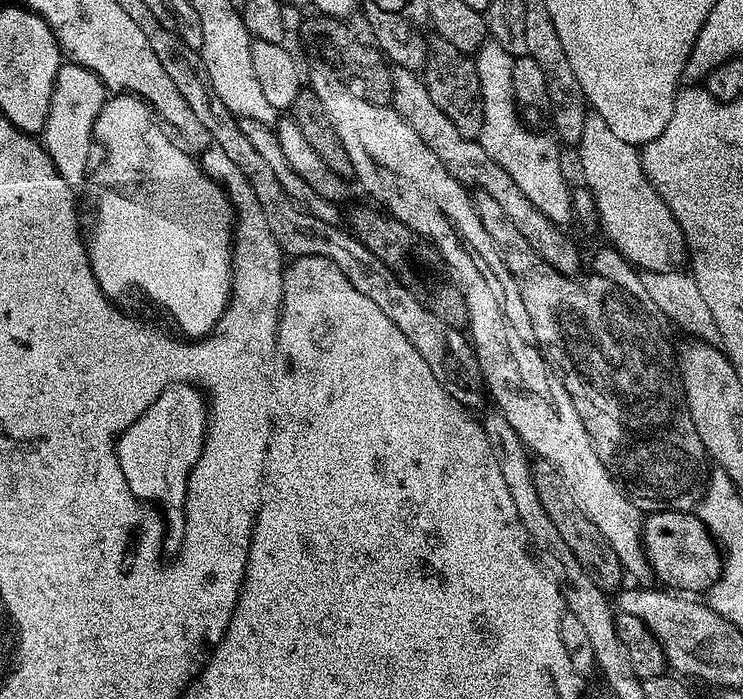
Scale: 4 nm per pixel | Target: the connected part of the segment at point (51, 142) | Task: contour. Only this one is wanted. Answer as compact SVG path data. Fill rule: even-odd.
M72 61L62 63L57 73L57 78L55 78L51 102L49 104L49 114L47 115L47 122L42 131L42 143L63 180L73 188L79 187L88 170L92 144L94 148L97 116L108 99L108 93L105 92L104 87L106 86L101 77L97 76L96 73L90 71L88 68L84 68Z

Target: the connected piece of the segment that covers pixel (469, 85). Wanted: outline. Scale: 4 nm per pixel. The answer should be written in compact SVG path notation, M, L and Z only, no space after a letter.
M433 35L427 41L427 56L422 67L422 79L434 106L454 122L458 134L467 140L479 140L482 130L482 90L478 86L476 61L469 53L450 46L441 36Z

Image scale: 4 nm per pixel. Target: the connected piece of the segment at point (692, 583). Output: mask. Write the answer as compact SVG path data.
M652 510L652 513L645 515L642 520L642 547L644 550L644 556L648 559L648 566L653 577L657 576L658 579L661 580L661 585L667 586L669 589L676 590L680 588L685 593L688 594L696 594L692 592L700 592L700 594L707 593L708 589L712 587L713 584L716 583L716 579L720 577L720 573L722 571L722 552L718 547L713 535L711 532L705 528L704 523L700 521L699 515L693 514L688 510Z

